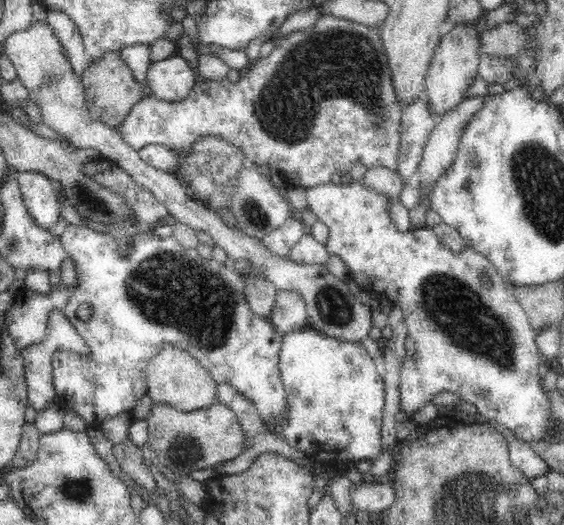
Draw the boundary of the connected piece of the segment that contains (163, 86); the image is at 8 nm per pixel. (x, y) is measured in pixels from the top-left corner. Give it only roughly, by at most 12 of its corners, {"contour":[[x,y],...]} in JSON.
{"contour":[[176,53],[150,63],[146,80],[162,101],[186,99],[198,79]]}

